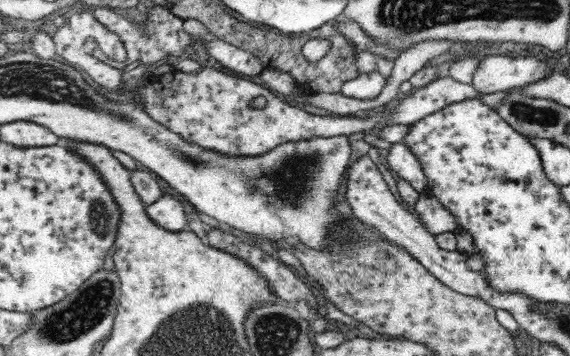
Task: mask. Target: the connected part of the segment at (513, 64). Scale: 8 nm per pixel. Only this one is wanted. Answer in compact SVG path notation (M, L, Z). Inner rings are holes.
M520 53L518 57L493 55L485 56L475 68L472 86L479 92L490 94L543 79L547 74L547 64L535 56Z

